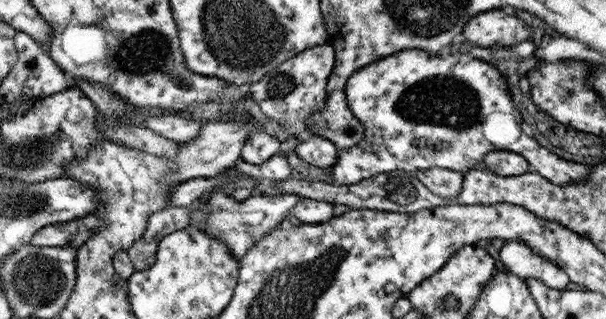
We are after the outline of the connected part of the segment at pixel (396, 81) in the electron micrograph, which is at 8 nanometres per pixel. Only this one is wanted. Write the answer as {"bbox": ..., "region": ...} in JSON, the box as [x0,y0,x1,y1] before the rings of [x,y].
{"bbox":[332,47,589,186],"region":[[[466,47],[455,48],[448,57],[429,54],[421,49],[405,49],[394,53],[351,74],[344,92],[349,108],[364,125],[364,139],[338,155],[337,164],[332,168],[335,185],[354,186],[378,173],[395,170],[411,174],[413,171],[437,167],[466,173],[473,170],[476,164],[482,163],[485,153],[495,150],[513,150],[513,153],[521,154],[537,169],[539,175],[552,184],[577,184],[589,176],[589,168],[585,163],[562,159],[559,154],[522,131],[519,121],[514,119],[515,107],[507,79],[492,64],[471,56]]]}

